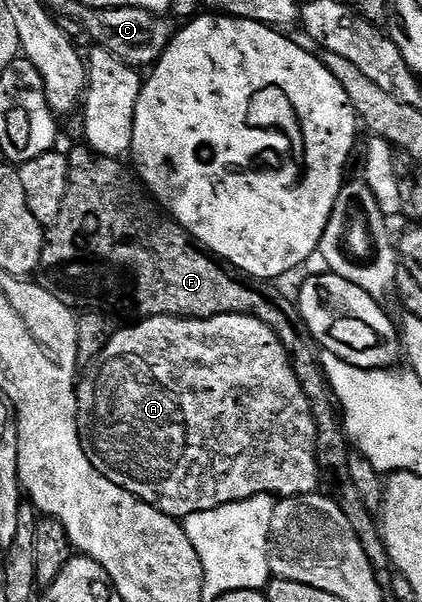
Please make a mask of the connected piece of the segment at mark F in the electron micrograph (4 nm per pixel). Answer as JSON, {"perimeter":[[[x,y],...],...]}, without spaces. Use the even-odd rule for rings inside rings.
{"perimeter":[[[80,144],[73,151],[68,151],[67,157],[69,159],[69,183],[67,184],[67,196],[63,200],[63,208],[59,212],[59,220],[55,220],[55,224],[48,227],[45,236],[45,246],[49,250],[47,256],[42,256],[41,259],[45,261],[45,274],[43,274],[43,284],[41,287],[47,292],[51,292],[51,296],[55,296],[55,300],[59,300],[63,305],[68,306],[74,312],[97,312],[116,316],[122,314],[123,317],[129,318],[125,320],[140,320],[143,318],[158,318],[166,314],[172,318],[213,318],[216,314],[249,314],[253,318],[258,318],[263,324],[267,324],[279,336],[279,340],[287,348],[289,359],[293,365],[295,376],[299,380],[299,384],[303,388],[303,392],[309,401],[311,408],[311,416],[315,420],[315,460],[317,467],[321,473],[321,481],[324,489],[327,491],[329,497],[335,500],[335,504],[339,504],[339,508],[343,508],[343,516],[347,516],[347,521],[351,523],[351,528],[355,528],[355,532],[359,536],[359,544],[363,544],[363,552],[367,552],[367,560],[371,560],[373,569],[378,572],[385,572],[390,569],[391,563],[389,560],[389,553],[385,547],[385,539],[382,538],[379,529],[378,519],[375,517],[374,511],[367,508],[367,504],[363,504],[363,496],[359,496],[359,488],[355,488],[354,482],[351,480],[351,460],[349,455],[351,453],[351,443],[345,432],[345,423],[343,415],[339,409],[337,397],[333,394],[333,386],[329,383],[327,372],[323,368],[323,360],[321,359],[322,348],[321,345],[315,340],[315,336],[311,336],[311,332],[307,328],[307,324],[303,320],[300,309],[292,297],[284,298],[279,291],[276,290],[276,285],[270,284],[268,281],[252,278],[251,275],[245,274],[239,268],[232,266],[227,260],[218,258],[216,254],[209,253],[204,246],[200,245],[193,239],[188,232],[183,229],[176,220],[168,217],[164,210],[157,205],[156,201],[147,193],[144,186],[141,184],[140,178],[124,161],[116,158],[103,158],[100,154],[94,154],[89,149],[88,145]],[[61,244],[73,244],[73,252],[69,258],[61,258],[59,256],[59,248]]]}

